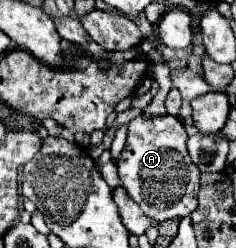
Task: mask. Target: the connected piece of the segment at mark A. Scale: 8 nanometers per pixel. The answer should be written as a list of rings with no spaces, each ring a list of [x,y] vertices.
[[[169,113],[153,119],[137,117],[129,123],[127,143],[117,159],[119,177],[129,197],[157,223],[175,217],[183,219],[197,209],[195,193],[187,193],[185,187],[199,187],[199,171],[193,167],[185,143],[185,125]]]

